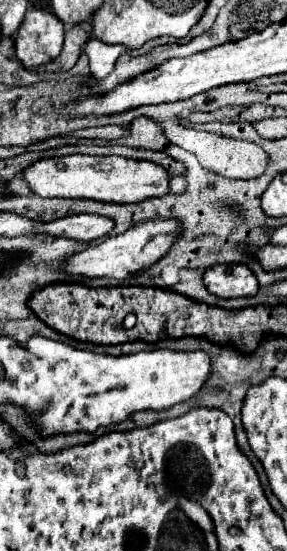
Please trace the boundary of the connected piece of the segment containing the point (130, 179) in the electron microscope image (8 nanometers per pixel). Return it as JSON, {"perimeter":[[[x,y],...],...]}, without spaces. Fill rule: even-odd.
{"perimeter":[[[60,156],[34,162],[24,170],[24,180],[32,192],[42,198],[88,198],[98,202],[132,204],[146,198],[160,198],[170,192],[170,174],[154,162],[124,156]],[[100,164],[112,164],[112,170],[100,170]]]}

